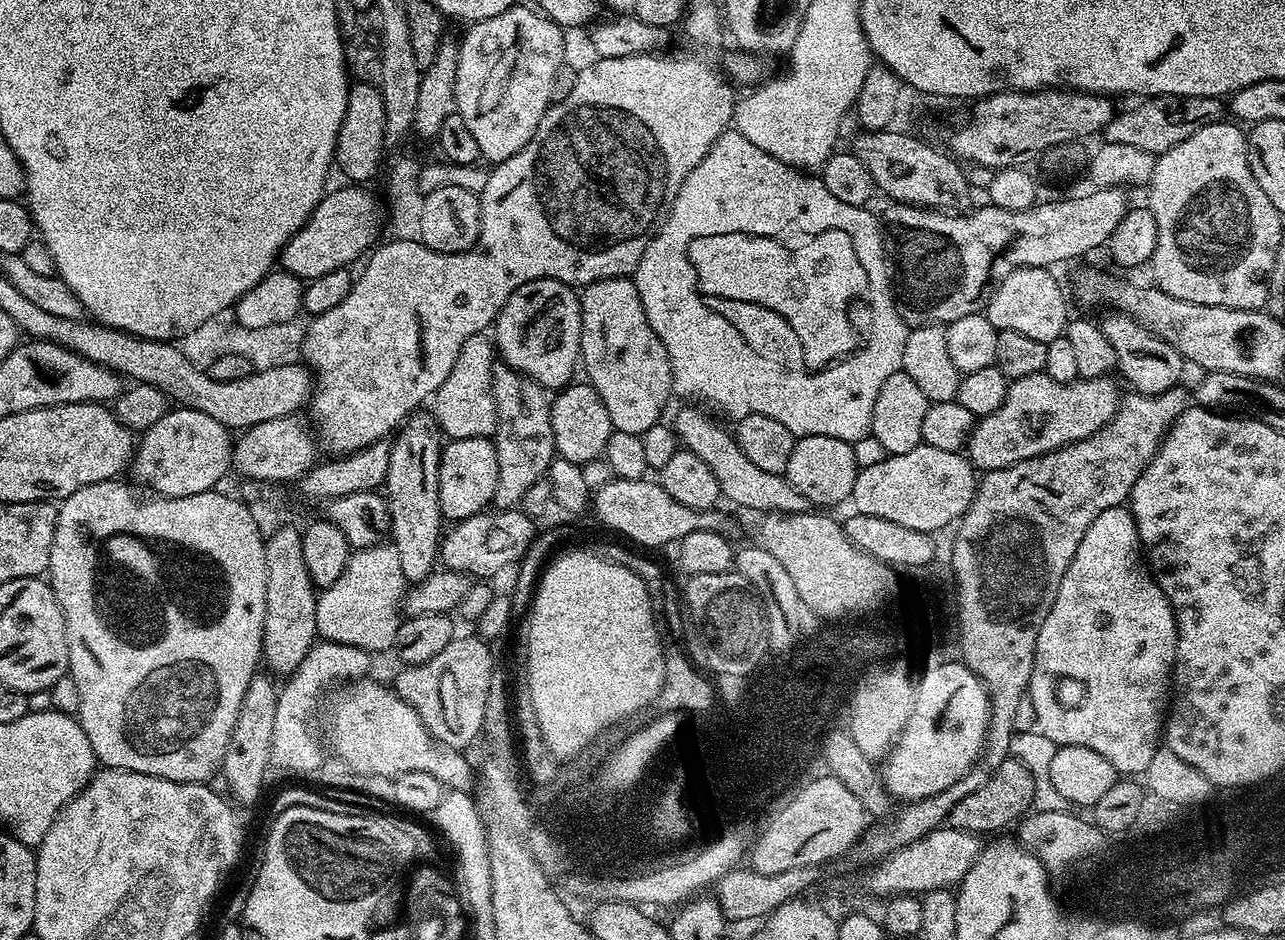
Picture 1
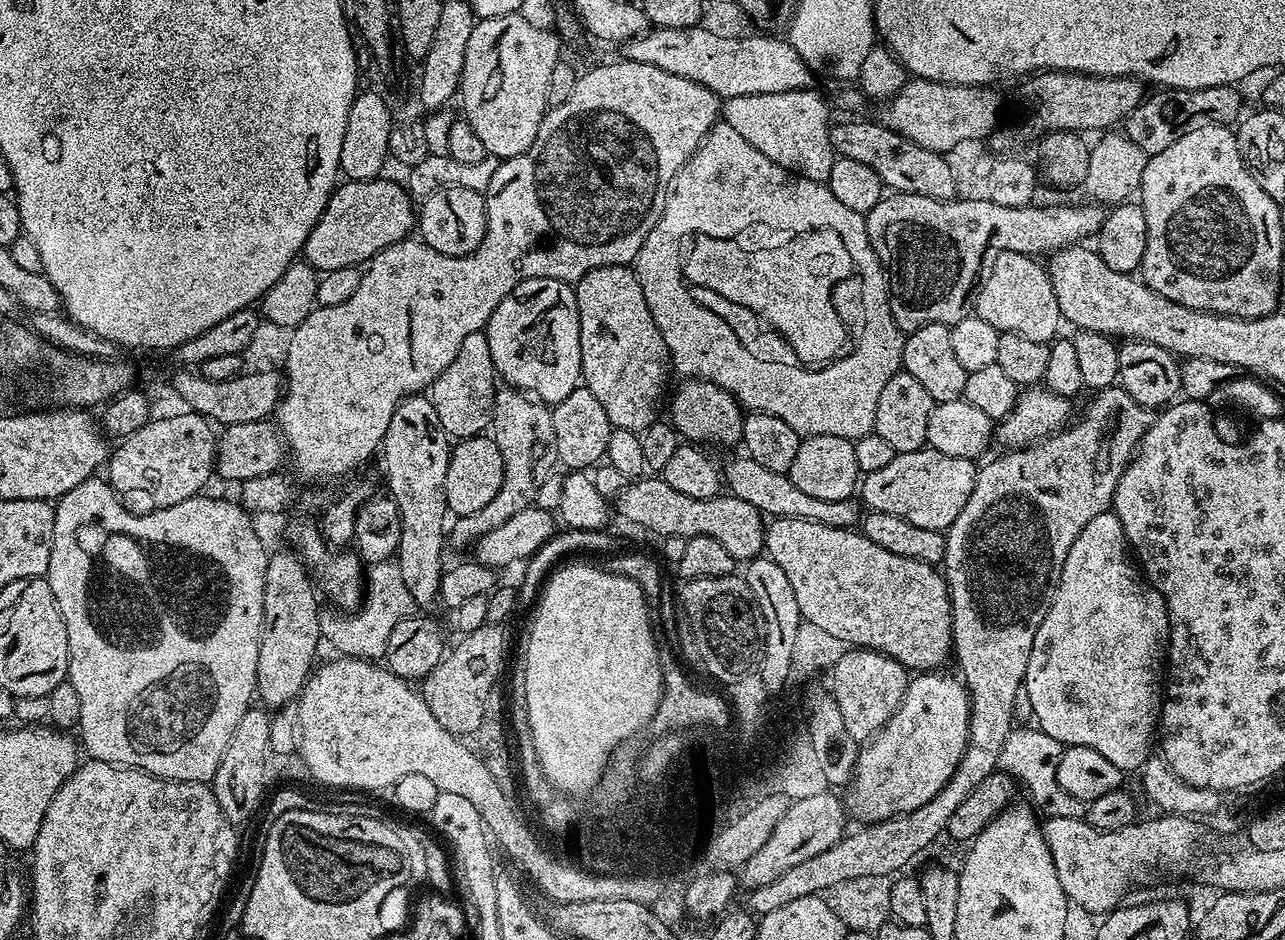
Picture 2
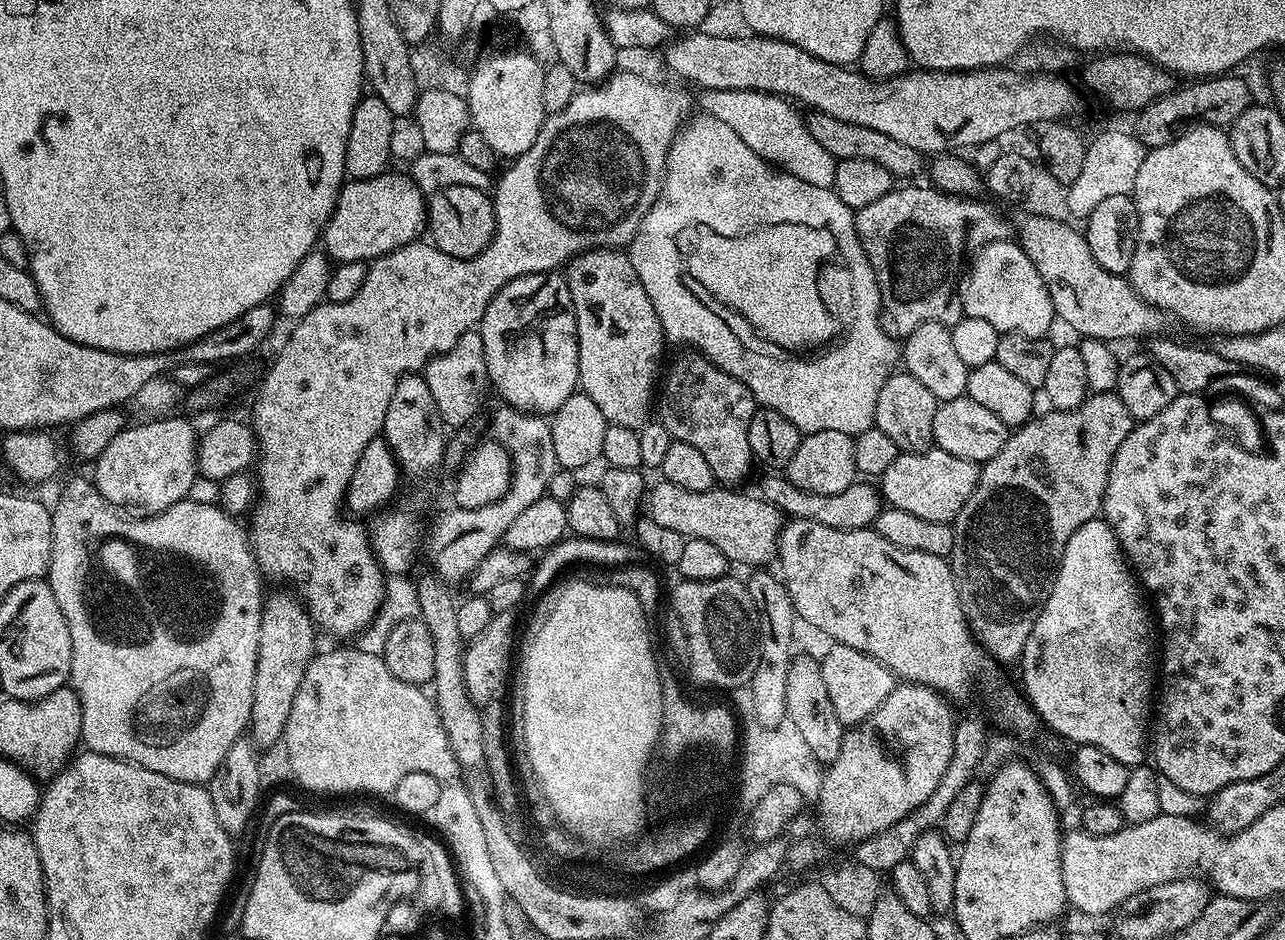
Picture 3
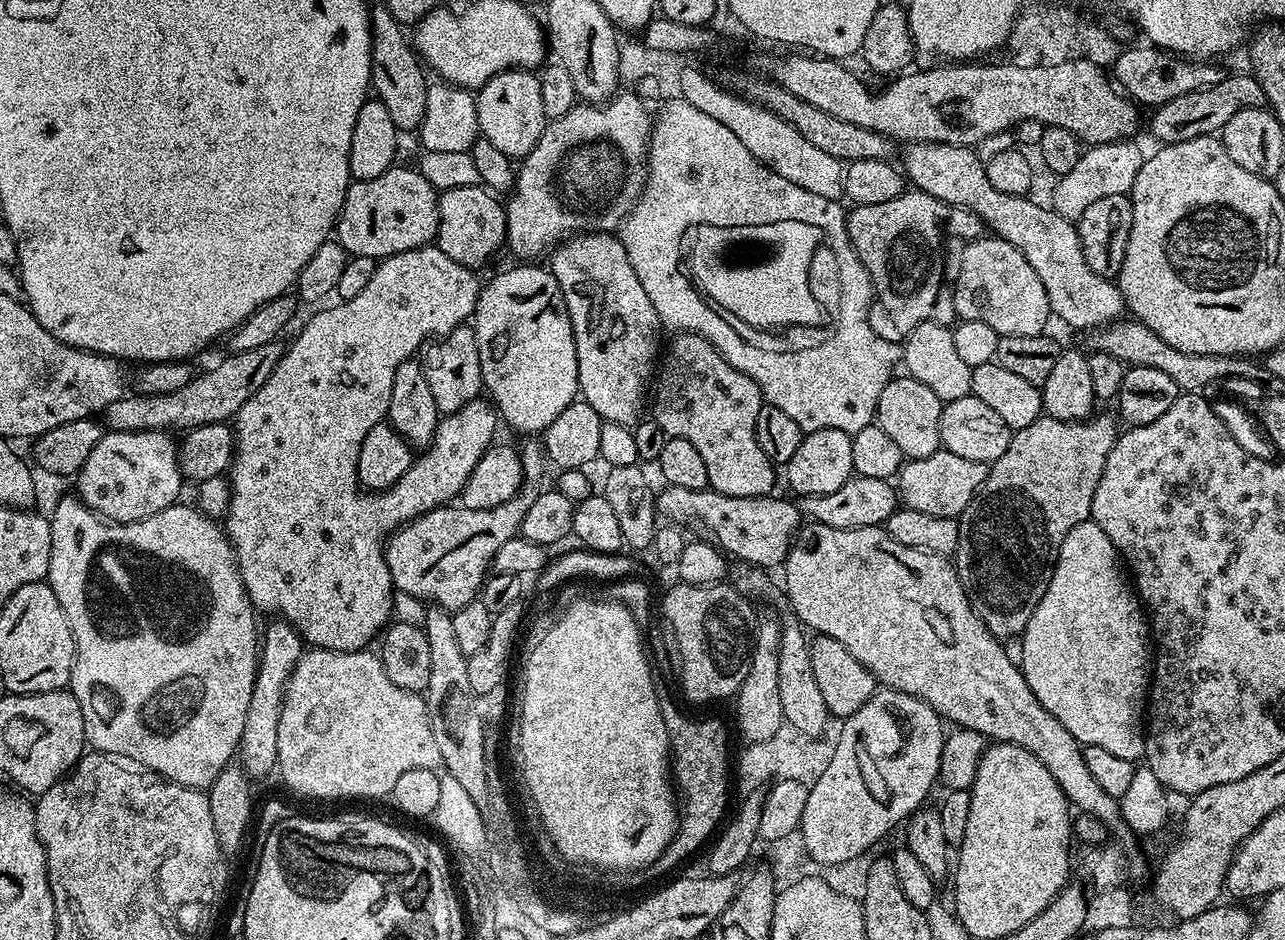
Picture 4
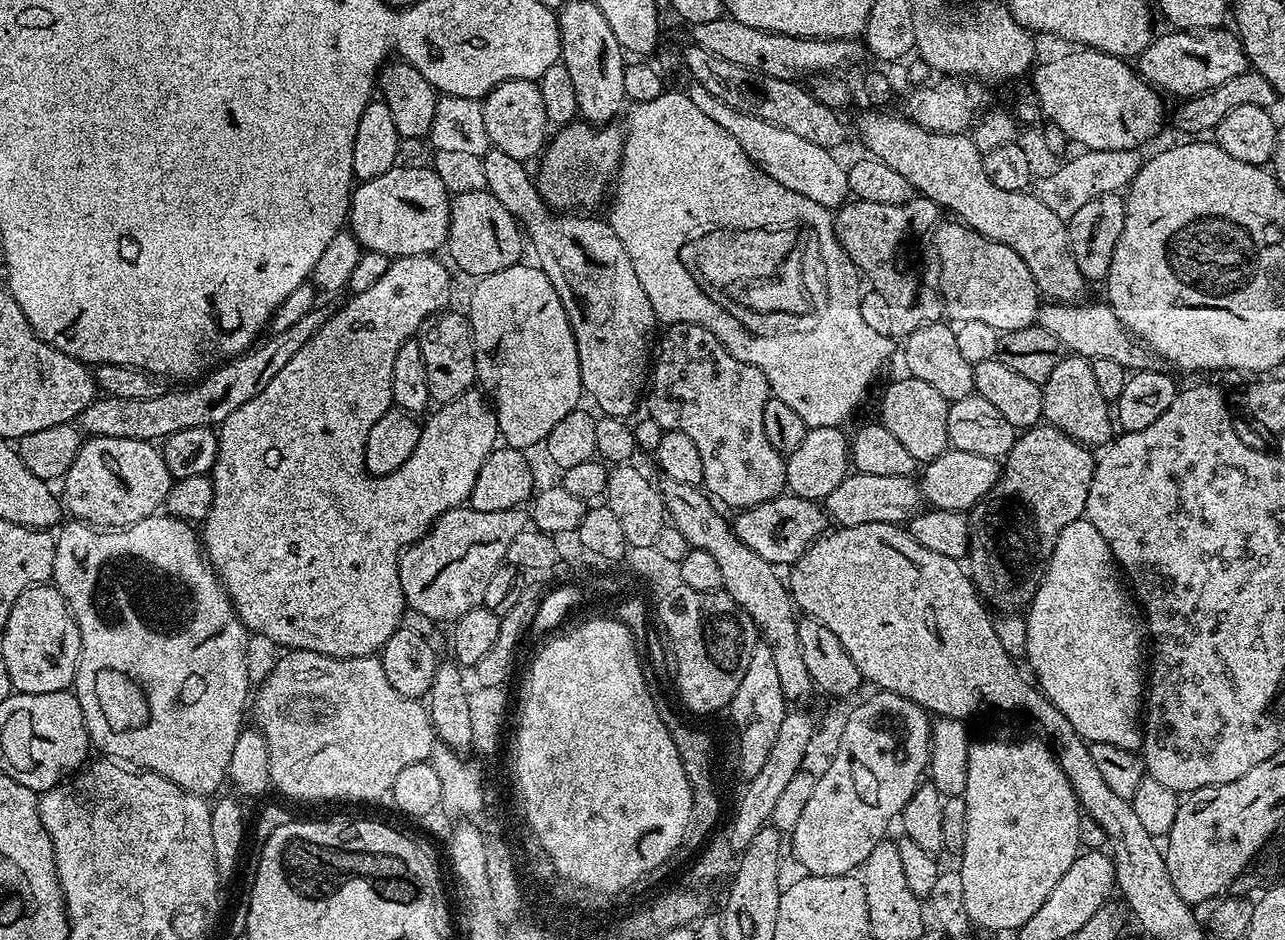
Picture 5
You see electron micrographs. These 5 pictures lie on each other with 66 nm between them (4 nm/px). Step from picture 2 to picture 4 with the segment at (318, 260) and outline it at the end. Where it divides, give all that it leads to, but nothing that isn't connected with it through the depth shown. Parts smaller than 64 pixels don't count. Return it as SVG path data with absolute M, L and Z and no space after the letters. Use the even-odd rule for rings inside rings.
M393 166L388 171L378 174L378 178L349 183L348 193L340 211L340 219L337 220L334 229L335 239L340 241L340 245L346 249L349 257L365 256L379 262L385 256L402 254L411 248L422 248L435 241L440 201L438 190L415 167L400 167Z

